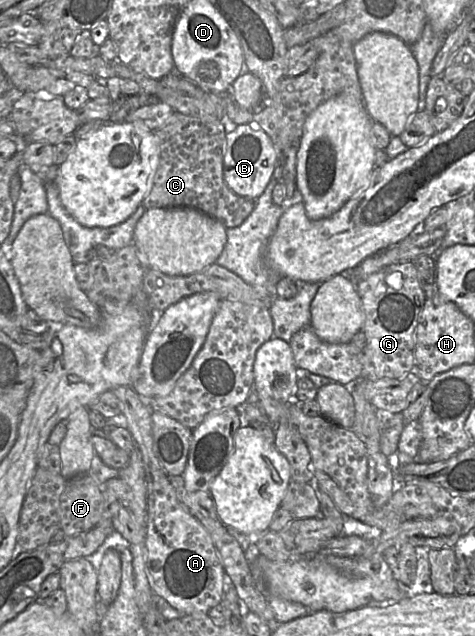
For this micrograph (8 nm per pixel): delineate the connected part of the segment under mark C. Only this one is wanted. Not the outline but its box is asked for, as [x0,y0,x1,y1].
[142,111,255,228]

